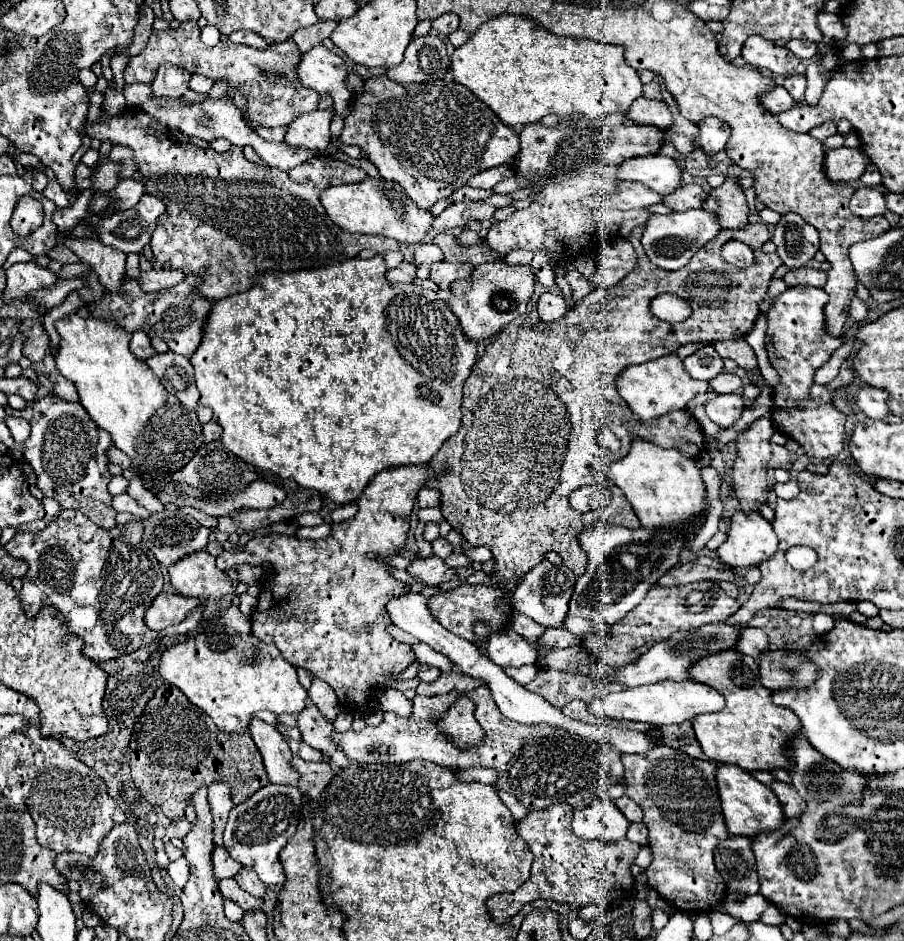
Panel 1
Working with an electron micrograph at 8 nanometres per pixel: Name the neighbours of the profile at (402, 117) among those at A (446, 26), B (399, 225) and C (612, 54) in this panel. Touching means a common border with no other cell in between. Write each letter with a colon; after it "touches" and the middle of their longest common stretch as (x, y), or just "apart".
A: apart
B: touches (405, 193)
C: touches (483, 102)

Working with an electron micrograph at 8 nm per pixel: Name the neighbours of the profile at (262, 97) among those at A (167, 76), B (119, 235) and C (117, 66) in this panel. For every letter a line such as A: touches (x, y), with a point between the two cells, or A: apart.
A: touches (175, 66)
B: apart
C: touches (125, 68)

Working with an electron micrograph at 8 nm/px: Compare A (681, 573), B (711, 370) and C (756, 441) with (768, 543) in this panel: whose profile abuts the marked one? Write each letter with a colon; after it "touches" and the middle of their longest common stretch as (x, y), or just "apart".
A: touches (727, 564)
B: apart
C: touches (747, 511)

